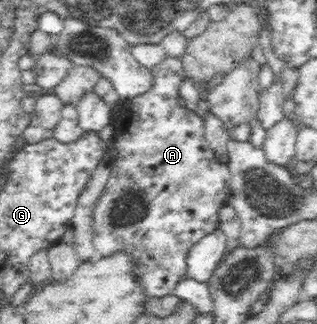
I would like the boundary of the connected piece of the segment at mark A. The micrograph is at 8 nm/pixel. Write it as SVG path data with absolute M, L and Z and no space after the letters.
M167 56L164 60L160 61L158 65L150 68L151 71L151 87L144 94L139 94L132 97L127 101L121 102L116 108L116 113L112 118L111 123L115 126L116 135L114 136L114 156L110 162L110 175L107 184L101 193L101 198L96 202L93 207L93 246L100 255L106 256L116 253L118 250L129 250L137 261L140 261L140 280L144 282L145 293L149 298L160 299L174 294L175 287L183 279L189 278L187 256L194 244L197 244L201 239L204 239L210 233L218 230L218 213L219 209L226 205L231 194L231 173L229 167L222 164L216 158L214 152L210 149L206 137L204 136L204 123L200 114L190 114L180 105L178 105L178 97L180 93L180 83L186 76L186 67L183 65L182 60L178 57Z

